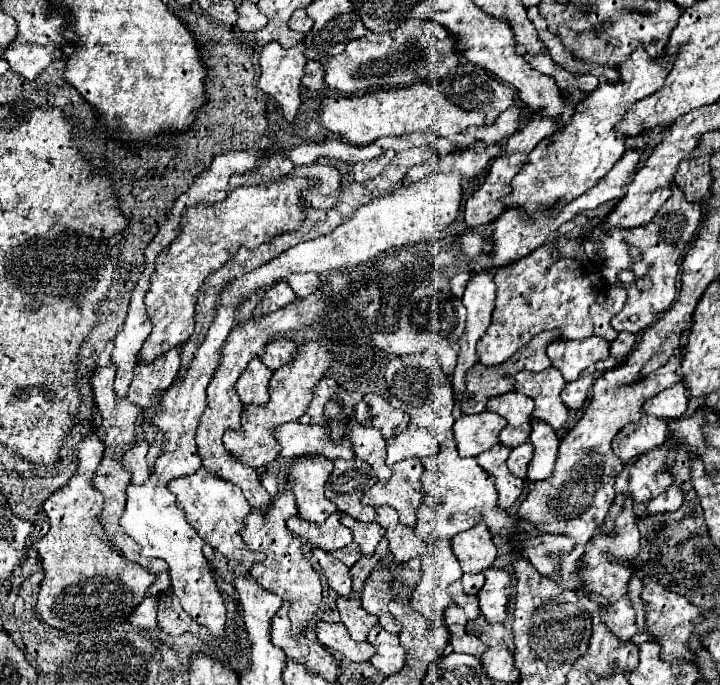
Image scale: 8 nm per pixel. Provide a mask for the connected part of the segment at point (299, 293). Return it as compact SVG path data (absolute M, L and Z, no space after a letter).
M292 273L286 277L288 285L296 293L296 297L306 297L310 293L316 293L322 289L322 281L316 273Z

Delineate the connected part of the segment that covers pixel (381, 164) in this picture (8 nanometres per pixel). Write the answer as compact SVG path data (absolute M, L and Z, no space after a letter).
M384 151L380 157L376 159L370 159L370 161L362 161L362 163L356 163L354 165L354 179L358 183L364 183L368 179L374 179L376 175L380 175L384 171L384 167L390 163L390 159L394 157L396 153L392 151Z

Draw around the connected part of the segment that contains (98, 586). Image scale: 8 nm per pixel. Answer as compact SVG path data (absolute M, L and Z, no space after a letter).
M96 431L78 445L78 471L62 489L44 501L42 507L50 519L50 531L34 543L46 573L40 583L36 609L48 625L72 633L102 629L128 619L146 597L148 587L156 581L154 573L128 561L114 549L108 537L104 537L104 529L98 521L104 497L92 487L92 477L102 461L102 453L104 445Z

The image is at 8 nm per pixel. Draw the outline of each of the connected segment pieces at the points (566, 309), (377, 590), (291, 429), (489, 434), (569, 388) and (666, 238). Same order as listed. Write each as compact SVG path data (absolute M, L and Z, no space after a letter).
M552 241L538 247L528 257L512 261L496 275L496 307L492 311L492 323L484 337L478 341L478 359L482 365L498 365L510 359L522 345L542 331L560 331L564 339L586 339L592 335L592 319L588 315L590 305L596 299L592 281L586 269L574 259L552 259Z
M390 563L386 565L386 569L374 569L372 575L368 577L366 585L364 585L364 591L360 595L360 601L362 601L362 607L364 611L368 611L370 615L376 615L380 625L390 631L390 633L400 633L402 625L390 615L388 611L388 601L392 599L392 591L390 591L390 583L394 581L396 573L394 567L404 567L404 565L392 565Z
M298 421L284 423L278 429L274 429L276 441L280 445L280 455L286 459L298 457L298 455L324 455L328 459L352 459L356 457L352 453L348 435L340 443L332 443L328 439L328 429L322 425L302 425Z
M484 411L478 415L462 415L454 423L454 439L462 457L476 457L478 453L492 449L498 443L498 435L504 429L504 417Z
M584 371L576 381L566 383L566 387L562 389L562 401L570 407L570 409L580 409L590 393L590 387L594 383L594 375Z
M678 185L672 187L670 199L660 207L656 217L640 229L612 229L600 241L584 241L586 257L590 259L594 271L598 271L608 285L622 285L616 275L622 269L630 269L636 279L626 287L628 301L624 309L612 317L612 327L616 331L642 333L654 321L658 321L672 305L676 297L676 277L678 277L678 259L694 237L702 221L702 211L698 203L686 201Z

